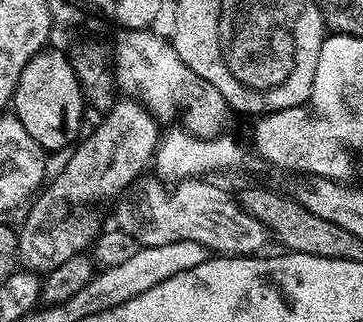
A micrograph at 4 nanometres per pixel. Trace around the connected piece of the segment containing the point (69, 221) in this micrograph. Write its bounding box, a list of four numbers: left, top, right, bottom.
[17,100,159,276]

